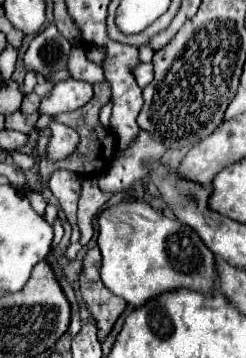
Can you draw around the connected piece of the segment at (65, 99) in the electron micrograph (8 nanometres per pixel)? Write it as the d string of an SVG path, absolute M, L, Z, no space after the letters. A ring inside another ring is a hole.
M60 80L54 84L54 88L40 100L38 114L56 116L62 112L72 112L84 106L92 98L92 86L88 82L78 80Z

